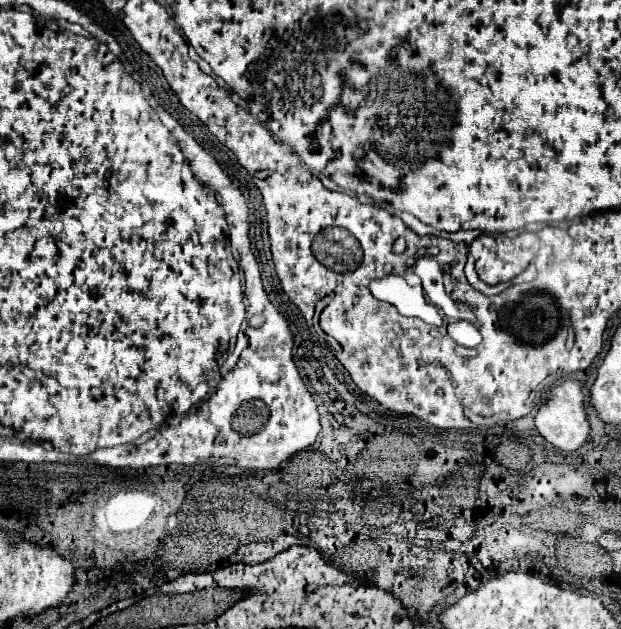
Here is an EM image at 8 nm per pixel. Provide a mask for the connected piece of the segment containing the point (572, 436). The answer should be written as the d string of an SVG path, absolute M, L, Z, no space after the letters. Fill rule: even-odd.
M566 380L562 384L558 384L556 388L552 388L550 398L546 400L546 404L542 404L538 408L536 414L536 428L538 434L550 442L554 448L562 450L562 452L574 452L578 450L590 432L588 420L586 420L586 412L584 412L584 394L582 394L582 382L576 380Z

